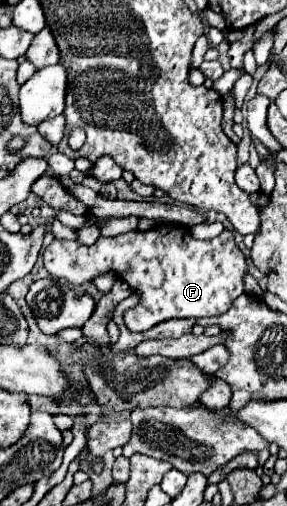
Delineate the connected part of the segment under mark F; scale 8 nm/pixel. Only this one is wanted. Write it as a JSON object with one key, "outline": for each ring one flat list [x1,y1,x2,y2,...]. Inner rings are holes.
{"outline":[[155,225,147,231,129,231,115,237,99,237,93,245,55,239,43,253,49,275,71,287,91,283,95,277,113,273,137,291,139,303,125,312,131,331,145,331,167,319,199,319,225,313,243,293,247,257,235,243,233,231,223,231,213,239,193,239,187,225]]}

